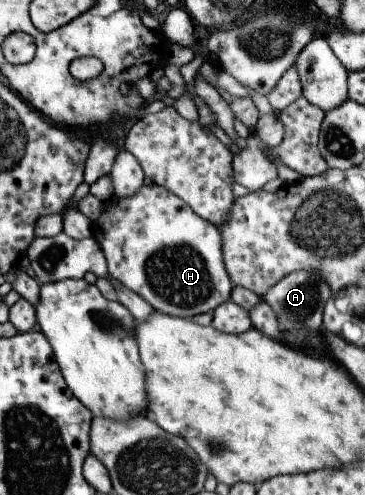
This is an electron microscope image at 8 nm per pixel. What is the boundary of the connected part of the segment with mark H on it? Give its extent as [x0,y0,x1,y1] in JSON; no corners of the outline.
[92,184,233,319]

